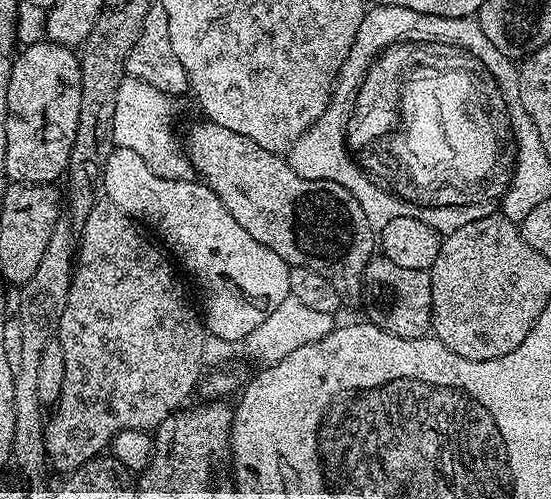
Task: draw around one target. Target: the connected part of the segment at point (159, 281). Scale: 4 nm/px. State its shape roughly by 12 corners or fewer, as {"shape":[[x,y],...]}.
{"shape":[[103,197],[78,236],[42,442],[73,472],[204,370],[172,260]]}

